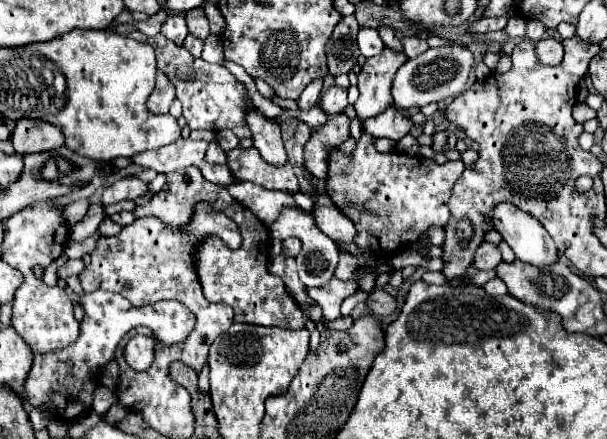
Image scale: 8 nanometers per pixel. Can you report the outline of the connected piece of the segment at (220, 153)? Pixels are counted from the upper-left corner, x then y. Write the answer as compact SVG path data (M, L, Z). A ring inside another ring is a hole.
M210 142L208 150L206 150L206 162L226 164L226 150L222 150L222 148L218 146L218 142Z

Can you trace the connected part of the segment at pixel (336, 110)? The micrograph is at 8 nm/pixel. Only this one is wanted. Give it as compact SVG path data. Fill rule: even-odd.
M330 86L330 88L322 94L318 106L320 106L326 114L340 114L340 112L344 112L344 108L348 106L348 102L346 102L346 90L344 90L344 88L338 88L338 86Z

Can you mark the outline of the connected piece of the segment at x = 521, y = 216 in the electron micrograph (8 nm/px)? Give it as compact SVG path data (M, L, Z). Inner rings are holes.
M500 202L492 210L492 228L522 262L544 268L558 260L558 250L546 228L510 202Z

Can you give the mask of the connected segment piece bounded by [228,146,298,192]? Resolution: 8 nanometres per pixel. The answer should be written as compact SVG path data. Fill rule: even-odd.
M252 146L250 150L234 148L228 152L228 168L234 172L238 180L256 182L268 190L282 192L298 192L298 180L292 172L292 166L268 166L258 150Z

